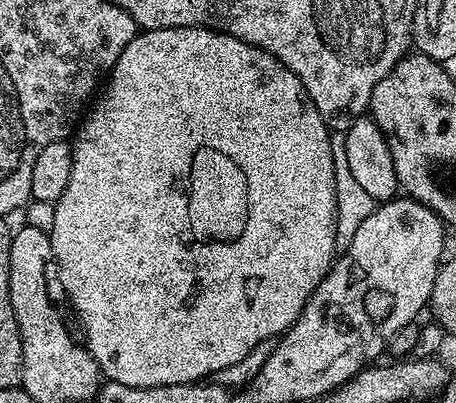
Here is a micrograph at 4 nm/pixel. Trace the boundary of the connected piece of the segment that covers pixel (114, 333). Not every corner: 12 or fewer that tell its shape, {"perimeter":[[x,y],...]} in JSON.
{"perimeter":[[142,30],[49,233],[110,383],[208,380],[335,262],[331,131]]}

